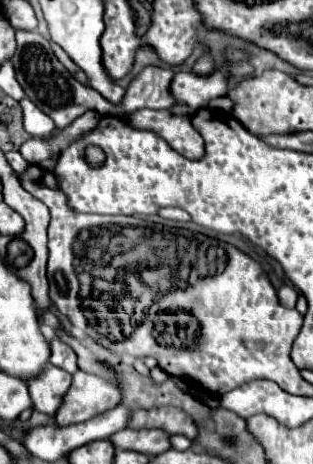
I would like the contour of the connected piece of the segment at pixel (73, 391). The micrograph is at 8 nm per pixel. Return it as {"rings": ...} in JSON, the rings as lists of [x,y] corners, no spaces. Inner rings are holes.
{"rings":[[[74,374],[72,386],[64,396],[62,406],[56,412],[56,422],[60,426],[78,424],[106,412],[120,404],[120,390],[108,380],[100,380],[88,374]]]}

